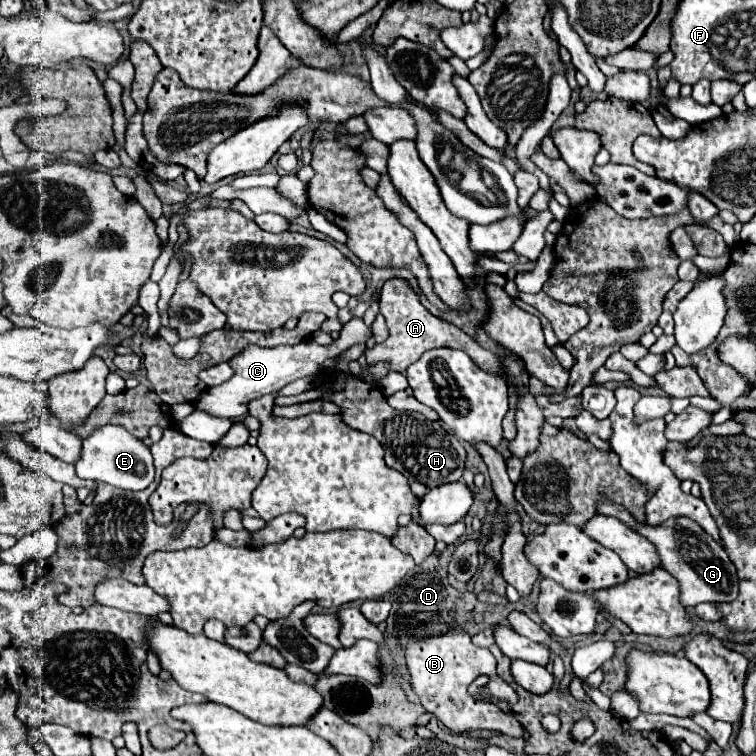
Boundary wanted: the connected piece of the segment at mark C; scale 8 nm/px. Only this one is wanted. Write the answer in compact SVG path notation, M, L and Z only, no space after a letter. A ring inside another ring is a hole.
M353 316L349 322L343 324L339 338L333 340L329 346L319 346L313 340L299 342L297 346L277 346L277 348L261 348L257 344L247 344L239 354L235 354L229 360L229 366L233 368L235 374L229 380L225 380L223 384L203 390L195 402L195 408L207 412L209 416L237 420L249 412L249 402L253 398L259 398L265 394L277 394L283 386L287 386L299 378L315 376L321 370L325 360L343 354L353 344L365 344L371 336L373 336L371 328L365 324L365 320Z

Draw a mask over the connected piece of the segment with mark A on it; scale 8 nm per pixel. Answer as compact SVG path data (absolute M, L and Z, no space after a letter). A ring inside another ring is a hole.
M391 278L383 284L383 290L381 290L381 298L379 298L379 308L381 308L381 314L385 316L387 320L387 328L389 328L389 338L381 344L375 344L371 350L367 350L367 362L369 364L375 364L375 362L381 362L381 360L389 360L391 362L391 370L395 372L405 372L405 368L409 364L413 364L415 360L421 358L423 352L431 350L431 348L439 348L439 346L445 346L445 348L457 348L457 350L463 350L465 354L469 354L477 364L481 364L481 368L489 370L489 372L497 372L499 366L499 360L495 358L495 354L491 354L489 350L481 348L469 334L465 334L461 328L433 316L421 302L419 302L419 296L417 292L409 286L407 280L403 278Z

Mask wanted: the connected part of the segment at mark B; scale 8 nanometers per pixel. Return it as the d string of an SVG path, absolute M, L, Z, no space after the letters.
M451 630L443 636L435 636L423 642L411 642L407 648L407 668L411 684L419 696L423 708L435 714L451 732L473 732L473 730L499 730L501 734L523 738L525 730L513 714L503 712L497 704L485 700L473 700L467 686L479 674L495 672L495 658L487 648L477 648L471 636L461 630Z

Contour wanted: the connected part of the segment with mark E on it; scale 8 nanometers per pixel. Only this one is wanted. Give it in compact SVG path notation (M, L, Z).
M101 426L83 440L83 454L77 462L77 476L105 482L123 490L145 490L153 482L153 456L149 448L121 426Z

